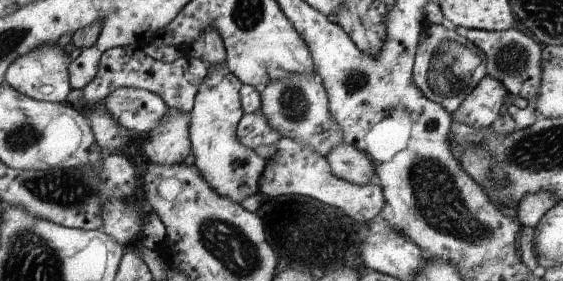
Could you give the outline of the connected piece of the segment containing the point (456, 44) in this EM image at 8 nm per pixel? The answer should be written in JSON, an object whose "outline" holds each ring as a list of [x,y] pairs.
{"outline":[[[446,22],[429,24],[428,33],[424,34],[418,48],[413,76],[415,84],[430,101],[440,104],[452,115],[488,75],[486,54],[476,44],[447,28]]]}

